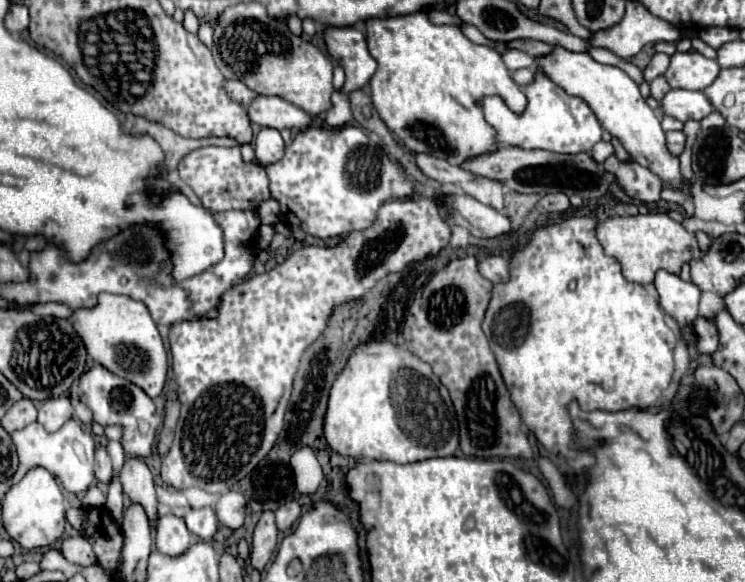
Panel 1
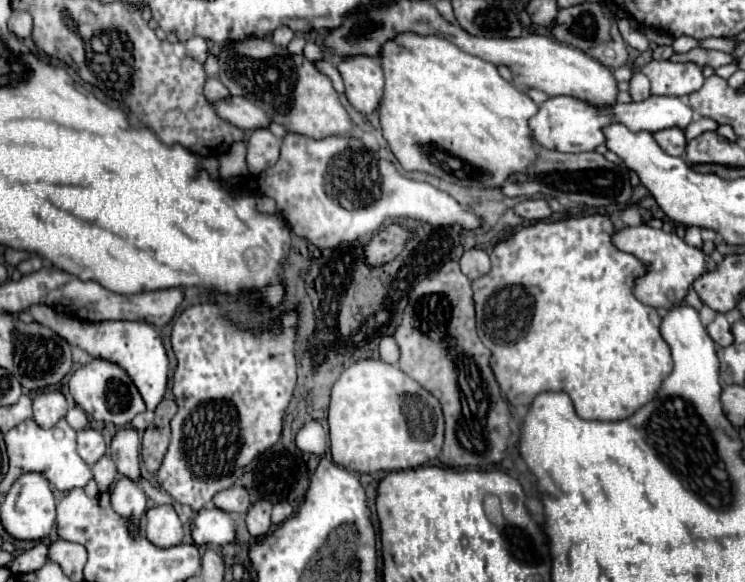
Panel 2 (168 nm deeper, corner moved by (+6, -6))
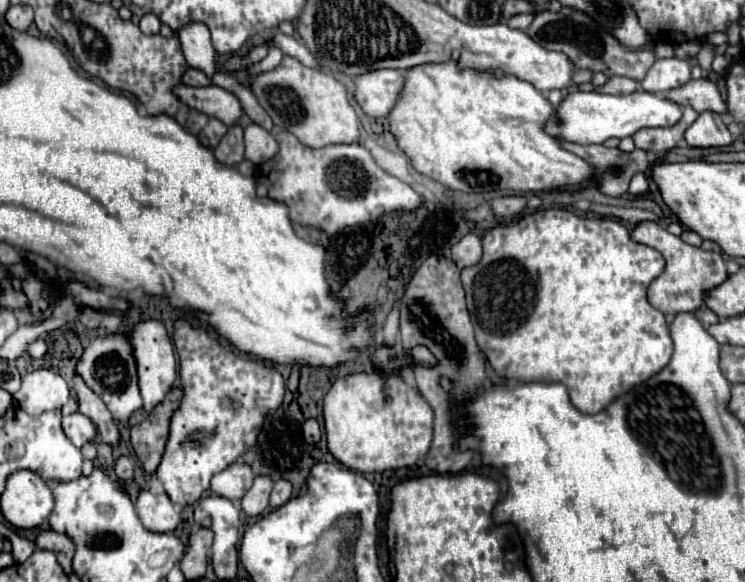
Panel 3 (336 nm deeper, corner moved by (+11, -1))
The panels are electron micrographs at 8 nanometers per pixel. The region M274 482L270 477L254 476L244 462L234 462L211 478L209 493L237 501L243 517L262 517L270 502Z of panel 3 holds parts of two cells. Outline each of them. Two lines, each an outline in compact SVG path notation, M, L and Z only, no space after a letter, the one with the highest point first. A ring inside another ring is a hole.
M234 462L211 478L209 493L239 502L251 489L254 479L254 473L249 465L244 462Z
M255 476L254 483L245 493L243 499L239 500L239 508L243 517L253 517L251 520L262 517L270 502L270 495L274 487L274 482L270 477Z

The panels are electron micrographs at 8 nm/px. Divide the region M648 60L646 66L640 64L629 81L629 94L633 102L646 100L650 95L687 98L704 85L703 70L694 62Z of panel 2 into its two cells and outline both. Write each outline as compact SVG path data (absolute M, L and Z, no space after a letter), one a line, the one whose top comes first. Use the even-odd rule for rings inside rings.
M648 59L646 66L638 67L647 76L651 85L651 95L685 97L700 90L704 85L703 70L694 62L672 62Z
M636 70L629 81L629 94L632 96L633 102L641 102L651 95L651 85L645 76L639 70Z

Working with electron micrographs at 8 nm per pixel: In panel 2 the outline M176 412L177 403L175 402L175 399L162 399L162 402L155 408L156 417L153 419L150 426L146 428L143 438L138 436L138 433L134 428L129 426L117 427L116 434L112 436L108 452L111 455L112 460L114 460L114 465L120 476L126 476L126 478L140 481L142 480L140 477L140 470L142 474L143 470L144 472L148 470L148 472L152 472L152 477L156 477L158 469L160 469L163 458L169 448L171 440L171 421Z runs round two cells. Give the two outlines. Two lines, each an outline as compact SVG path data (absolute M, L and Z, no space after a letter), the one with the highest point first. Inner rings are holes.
M162 399L162 402L155 408L156 417L146 428L143 438L141 438L142 468L144 472L152 472L152 477L156 477L158 469L168 451L171 440L171 421L177 412L175 399Z
M117 427L116 434L112 436L109 454L114 460L117 473L133 480L140 481L140 470L143 474L141 453L141 438L134 428Z

